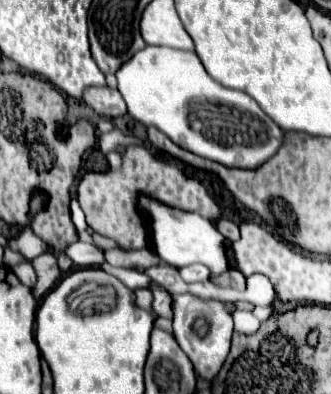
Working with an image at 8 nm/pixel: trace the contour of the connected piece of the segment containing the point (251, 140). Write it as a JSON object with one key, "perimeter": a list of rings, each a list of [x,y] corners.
{"perimeter":[[[145,46],[127,60],[127,64],[121,64],[117,82],[131,118],[143,126],[159,128],[181,148],[223,166],[259,168],[263,160],[275,156],[283,144],[283,130],[259,108],[259,104],[241,90],[217,84],[195,52]]]}

